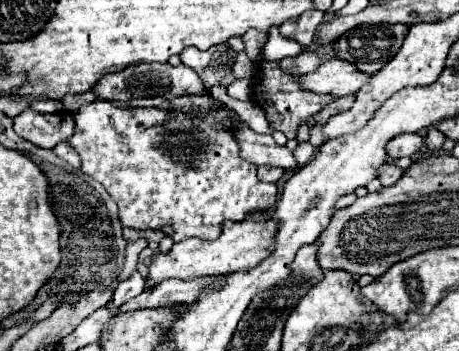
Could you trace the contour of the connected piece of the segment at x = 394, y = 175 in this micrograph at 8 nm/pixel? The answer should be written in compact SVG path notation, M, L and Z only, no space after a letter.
M386 164L382 166L382 170L378 172L378 180L382 182L382 186L394 186L400 178L402 178L404 170L398 168L398 166L392 166L392 164Z

